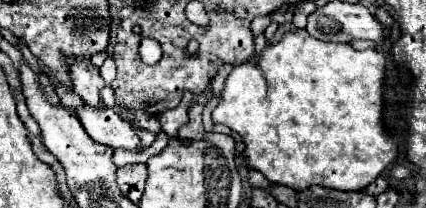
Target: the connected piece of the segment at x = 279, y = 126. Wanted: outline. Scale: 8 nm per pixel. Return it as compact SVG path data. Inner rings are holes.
M280 24L276 34L268 40L266 48L258 54L254 54L248 62L234 66L234 70L230 72L230 76L226 78L224 90L220 94L220 102L216 104L216 108L212 110L212 120L214 124L224 124L228 126L232 132L238 132L242 142L246 144L242 156L246 158L246 166L248 170L258 170L266 176L268 182L278 184L278 186L288 186L296 192L306 190L314 184L324 186L324 188L338 188L344 192L350 190L364 190L368 184L372 184L396 158L396 146L398 146L398 138L388 134L382 126L382 84L384 84L384 76L386 76L386 58L382 52L378 50L354 50L350 44L330 44L330 42L322 42L312 38L306 30L300 30L292 24Z

